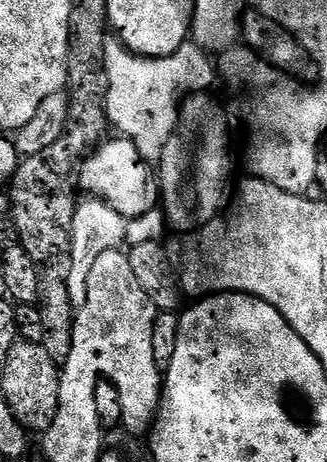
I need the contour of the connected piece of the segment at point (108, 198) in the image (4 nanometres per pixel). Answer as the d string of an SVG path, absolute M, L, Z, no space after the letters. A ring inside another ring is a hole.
M115 136L113 140L102 141L80 165L77 184L83 188L88 197L104 200L113 210L123 215L126 221L137 218L141 214L152 211L160 203L161 193L156 173L150 163L141 158L127 137Z

